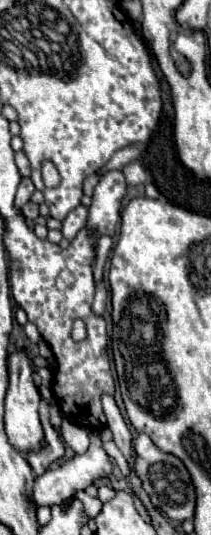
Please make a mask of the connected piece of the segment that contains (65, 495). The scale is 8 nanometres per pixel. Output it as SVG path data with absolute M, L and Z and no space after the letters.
M87 427L89 435L93 435L93 441L91 441L91 447L87 453L83 455L75 455L71 461L63 463L61 467L57 469L49 469L45 471L43 475L35 477L35 485L33 485L33 491L31 491L31 503L35 507L51 507L51 505L59 505L59 503L65 503L73 497L73 493L77 489L85 489L87 485L91 485L95 479L99 477L105 477L109 471L111 471L111 463L109 463L109 457L107 453L103 451L101 447L101 437L99 437L99 431L95 427Z

